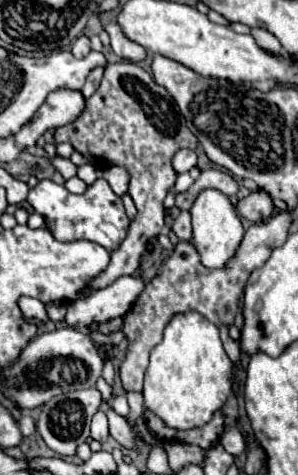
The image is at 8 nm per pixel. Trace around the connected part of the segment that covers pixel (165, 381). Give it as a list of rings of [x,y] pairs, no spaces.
[[[196,311],[178,313],[164,329],[164,339],[150,353],[150,365],[144,377],[142,393],[144,393],[146,409],[158,415],[168,427],[178,431],[188,431],[206,425],[212,419],[212,415],[224,407],[226,399],[232,393],[232,363],[222,349],[218,327]]]

